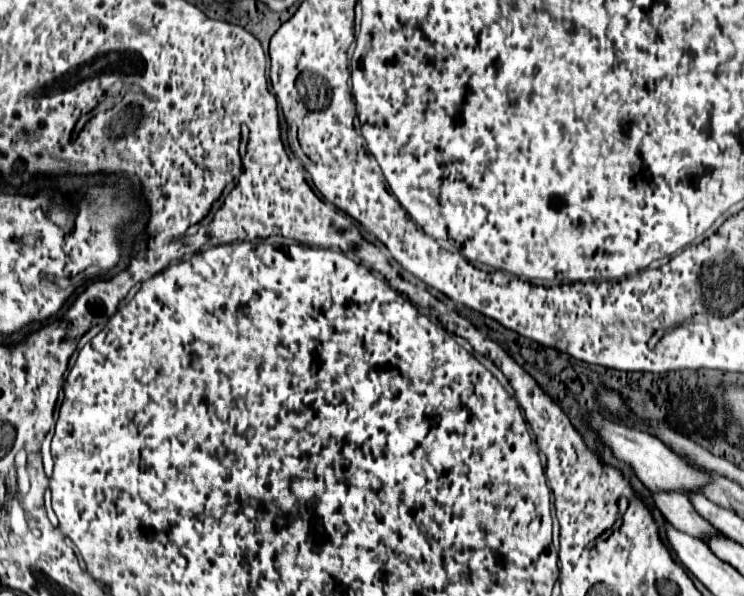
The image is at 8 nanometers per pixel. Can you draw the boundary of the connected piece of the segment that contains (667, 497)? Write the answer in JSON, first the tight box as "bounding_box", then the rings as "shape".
{"bounding_box":[652,492,718,540],"shape":[[[652,492],[652,498],[654,498],[656,508],[666,516],[666,520],[674,528],[678,528],[694,538],[700,538],[700,540],[708,534],[718,532],[694,510],[694,506],[690,504],[686,494],[682,494],[682,492]]]}

